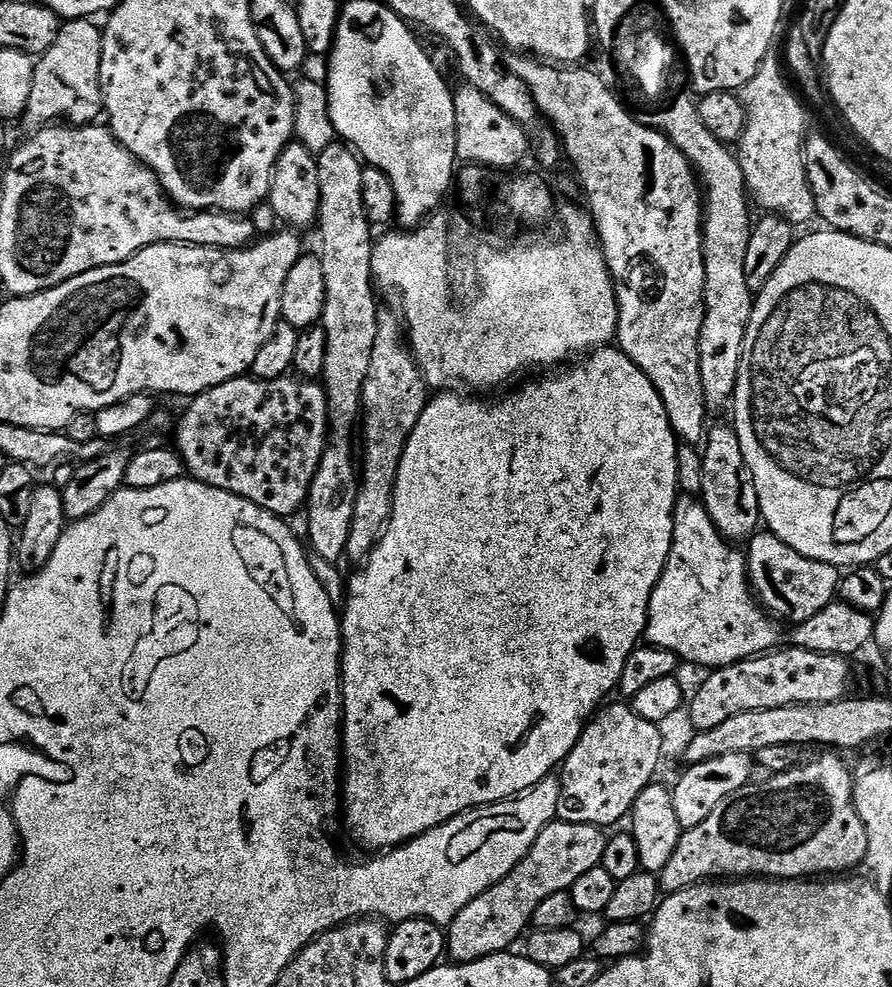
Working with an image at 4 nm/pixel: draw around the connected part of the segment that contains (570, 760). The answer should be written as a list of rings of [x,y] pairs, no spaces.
[[[627,703],[611,704],[601,707],[588,721],[574,750],[570,750],[559,769],[560,797],[556,814],[566,822],[611,829],[611,824],[631,813],[638,794],[657,779],[656,771],[664,756],[661,725],[646,722]]]

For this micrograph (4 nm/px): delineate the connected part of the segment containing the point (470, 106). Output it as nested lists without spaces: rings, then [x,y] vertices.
[[[465,84],[460,88],[454,94],[457,159],[484,168],[514,168],[522,163],[528,154],[527,131],[481,91]]]

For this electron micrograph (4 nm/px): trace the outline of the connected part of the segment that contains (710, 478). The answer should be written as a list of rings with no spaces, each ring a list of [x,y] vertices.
[[[713,423],[707,429],[706,439],[703,441],[704,461],[700,464],[700,493],[699,499],[702,501],[704,509],[710,514],[714,526],[724,535],[724,539],[729,542],[747,542],[756,535],[762,524],[760,514],[760,503],[758,502],[758,490],[754,490],[754,478],[746,466],[746,458],[742,454],[742,442],[738,442],[738,434],[731,423]]]

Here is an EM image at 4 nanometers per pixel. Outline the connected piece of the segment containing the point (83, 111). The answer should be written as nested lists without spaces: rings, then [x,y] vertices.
[[[69,20],[61,23],[58,38],[54,46],[46,50],[43,56],[35,61],[34,82],[30,86],[30,102],[26,106],[22,123],[28,130],[39,130],[57,122],[64,121],[72,126],[88,126],[101,119],[104,112],[104,95],[100,89],[100,59],[102,58],[103,31],[95,28],[92,20]]]

